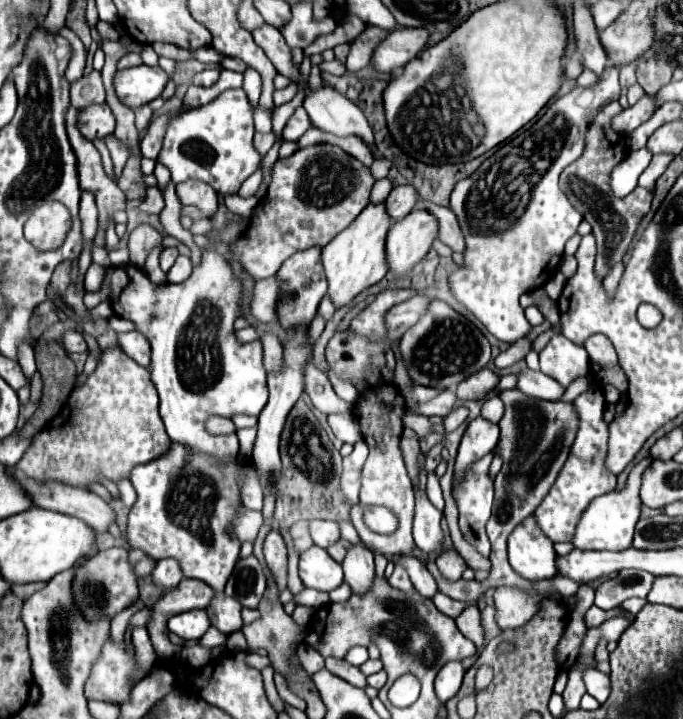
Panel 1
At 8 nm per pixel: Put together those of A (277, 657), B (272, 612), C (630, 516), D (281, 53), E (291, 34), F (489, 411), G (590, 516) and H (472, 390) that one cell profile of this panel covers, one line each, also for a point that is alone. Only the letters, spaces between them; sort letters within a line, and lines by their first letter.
A B
C G
D
E
F
H

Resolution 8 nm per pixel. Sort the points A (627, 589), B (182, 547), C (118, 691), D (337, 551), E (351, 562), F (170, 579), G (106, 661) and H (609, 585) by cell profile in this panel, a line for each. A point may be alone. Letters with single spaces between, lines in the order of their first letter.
A H
B
C G
D
E
F

